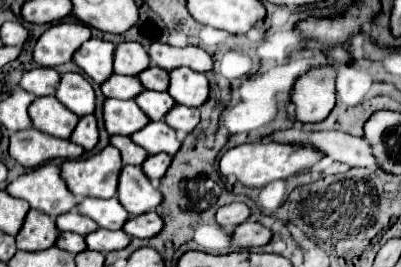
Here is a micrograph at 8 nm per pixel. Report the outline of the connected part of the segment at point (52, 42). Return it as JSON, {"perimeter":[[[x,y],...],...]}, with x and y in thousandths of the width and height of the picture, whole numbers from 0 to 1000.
{"perimeter":[[[195,82],[130,90],[85,165],[85,225],[100,247],[145,247],[180,225],[180,202],[224,142],[224,105]]]}

